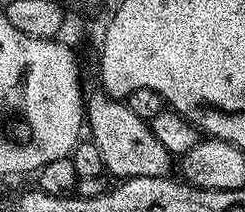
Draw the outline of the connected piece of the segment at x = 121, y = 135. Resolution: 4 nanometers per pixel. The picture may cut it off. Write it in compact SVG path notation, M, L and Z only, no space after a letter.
M101 90L89 93L84 104L84 120L88 125L89 139L100 150L100 156L104 158L106 172L114 178L128 176L164 176L171 170L172 157L164 148L160 138L150 128L147 121L136 118L132 110L121 99L111 98Z

